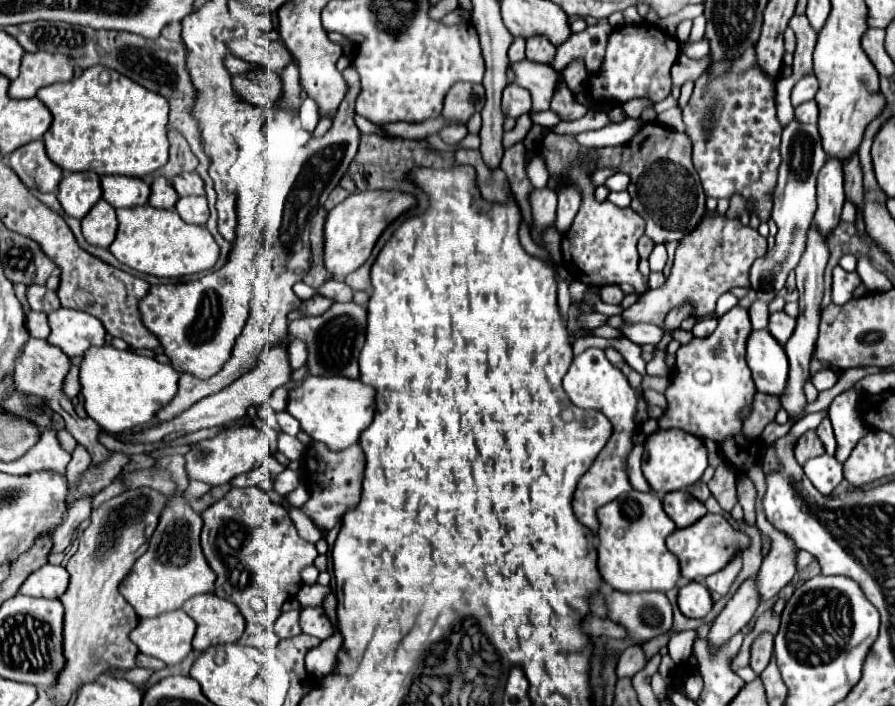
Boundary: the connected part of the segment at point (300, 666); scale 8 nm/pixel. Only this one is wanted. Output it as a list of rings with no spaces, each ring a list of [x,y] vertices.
[[[299,634],[295,638],[287,638],[287,640],[279,642],[279,656],[281,656],[281,660],[285,662],[285,666],[293,674],[299,674],[299,680],[307,678],[305,664],[303,664],[305,654],[311,648],[319,646],[319,642],[321,642],[319,638],[313,638],[313,636],[307,636],[307,634]]]

